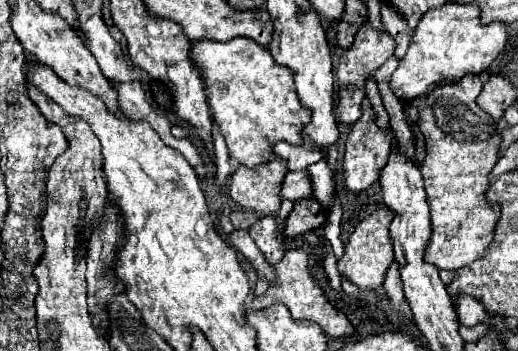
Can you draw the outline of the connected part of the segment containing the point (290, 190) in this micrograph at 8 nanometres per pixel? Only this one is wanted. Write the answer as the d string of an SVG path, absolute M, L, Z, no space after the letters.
M296 171L296 173L288 173L282 181L282 189L280 189L280 197L282 199L290 199L290 201L298 201L304 197L312 195L312 185L310 179L306 175L306 171Z

